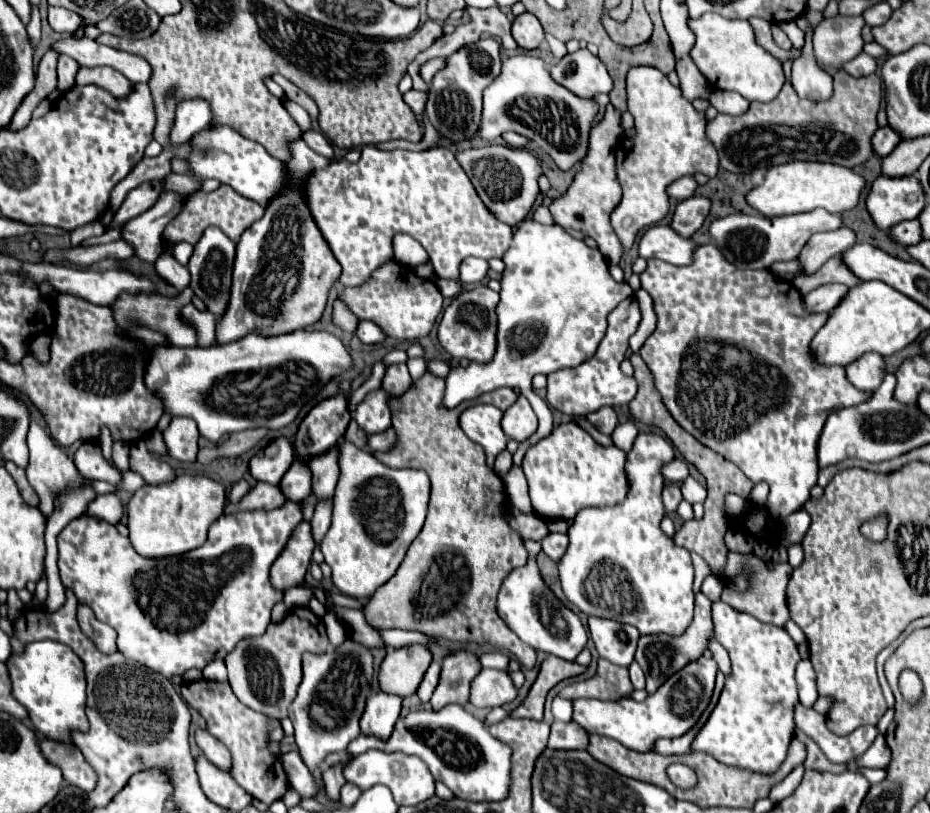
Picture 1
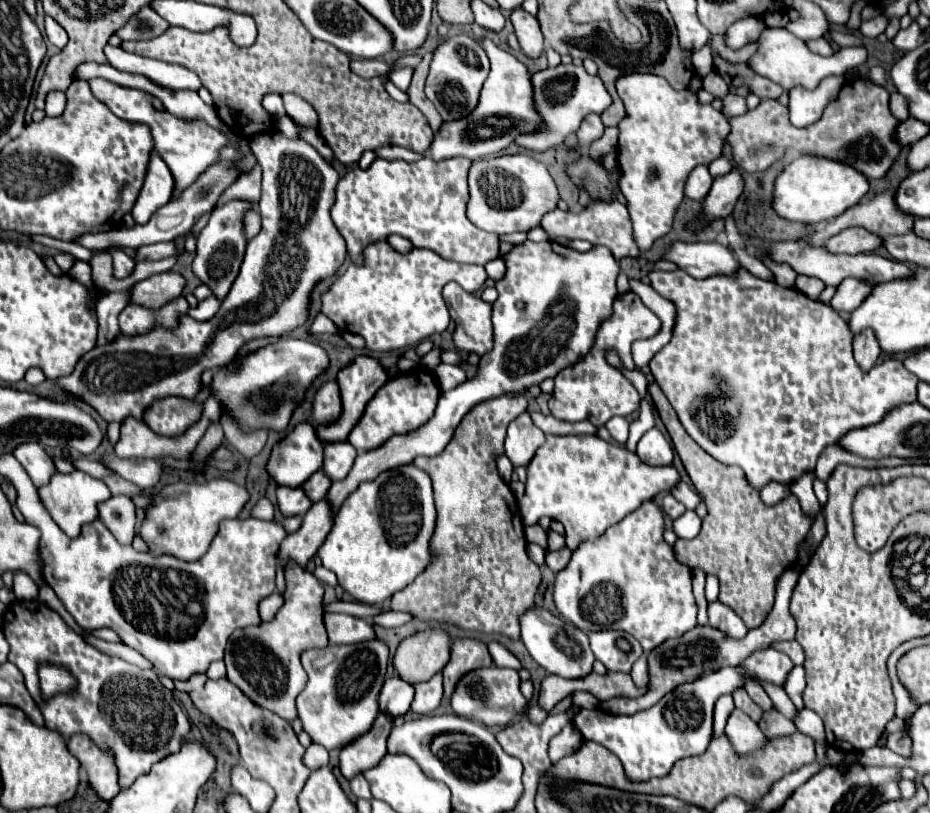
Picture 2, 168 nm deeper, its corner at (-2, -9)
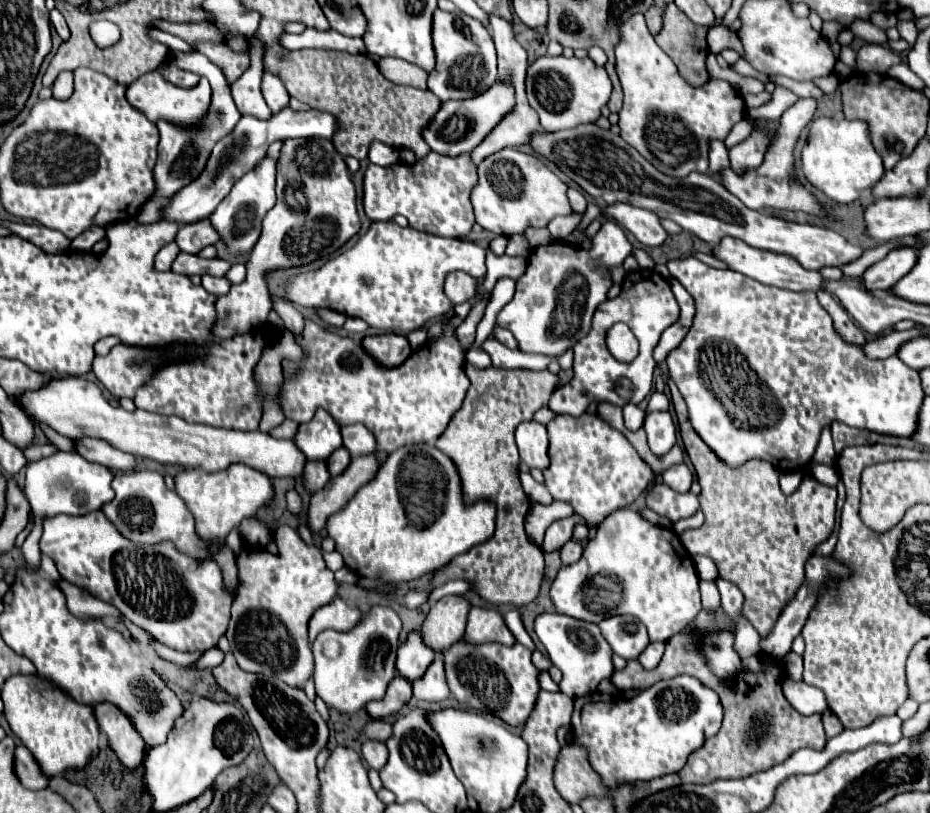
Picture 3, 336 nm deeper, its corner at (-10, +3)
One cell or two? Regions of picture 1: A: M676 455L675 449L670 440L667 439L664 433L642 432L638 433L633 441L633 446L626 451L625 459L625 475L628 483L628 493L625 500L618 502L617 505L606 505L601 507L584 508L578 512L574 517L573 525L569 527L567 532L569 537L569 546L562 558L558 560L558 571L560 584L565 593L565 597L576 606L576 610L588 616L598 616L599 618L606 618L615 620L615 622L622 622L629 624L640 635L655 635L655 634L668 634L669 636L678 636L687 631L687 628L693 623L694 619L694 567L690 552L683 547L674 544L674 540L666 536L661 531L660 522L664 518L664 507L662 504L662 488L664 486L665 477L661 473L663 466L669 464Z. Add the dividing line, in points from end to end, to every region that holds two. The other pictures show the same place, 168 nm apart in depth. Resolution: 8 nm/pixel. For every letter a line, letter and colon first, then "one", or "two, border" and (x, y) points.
A: one

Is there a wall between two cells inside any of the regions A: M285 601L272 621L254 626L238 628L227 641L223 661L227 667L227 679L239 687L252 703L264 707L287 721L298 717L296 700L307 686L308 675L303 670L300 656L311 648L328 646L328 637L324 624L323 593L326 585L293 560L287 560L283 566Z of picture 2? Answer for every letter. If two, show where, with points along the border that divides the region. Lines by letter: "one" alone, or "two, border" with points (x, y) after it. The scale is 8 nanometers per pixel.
A: one

